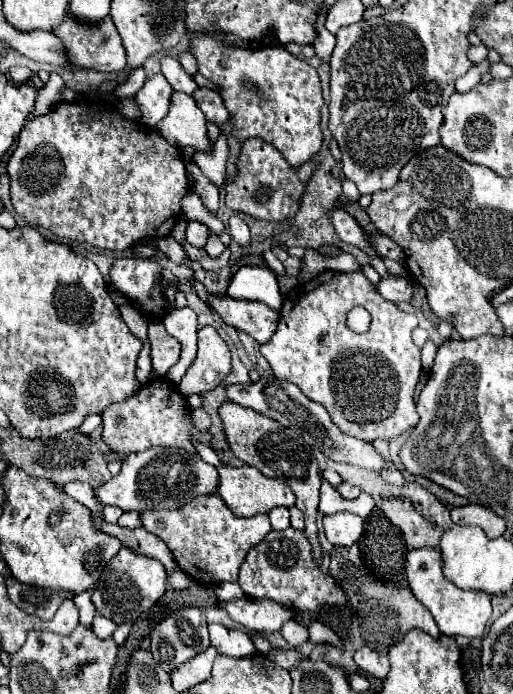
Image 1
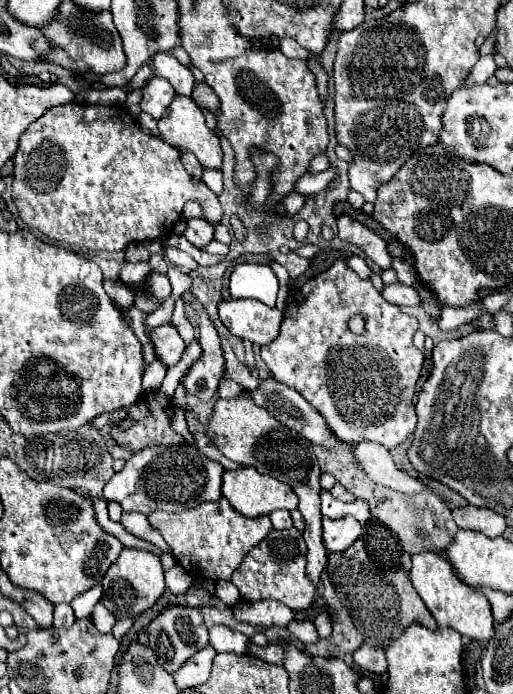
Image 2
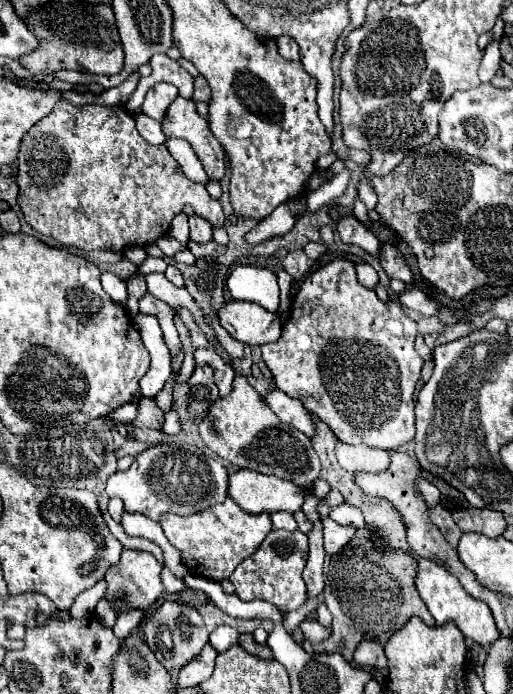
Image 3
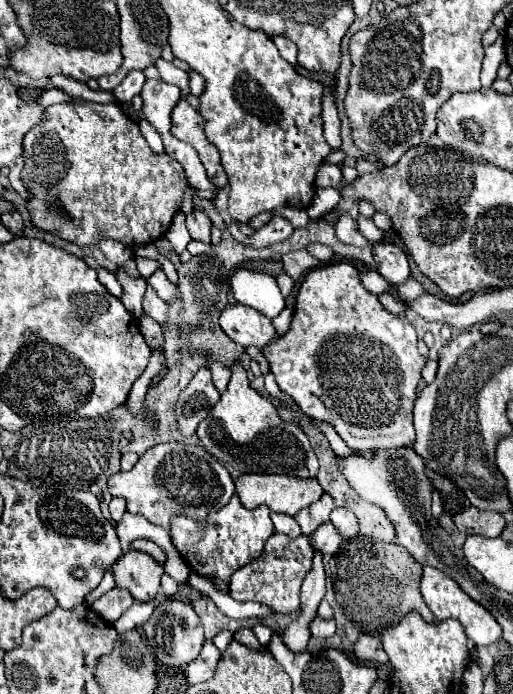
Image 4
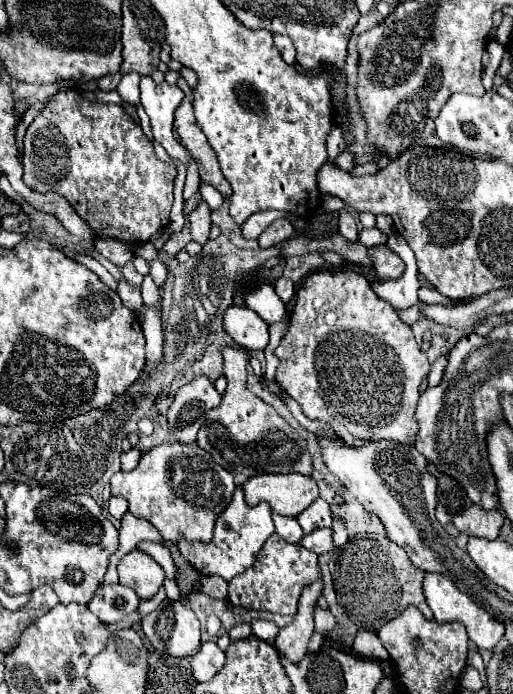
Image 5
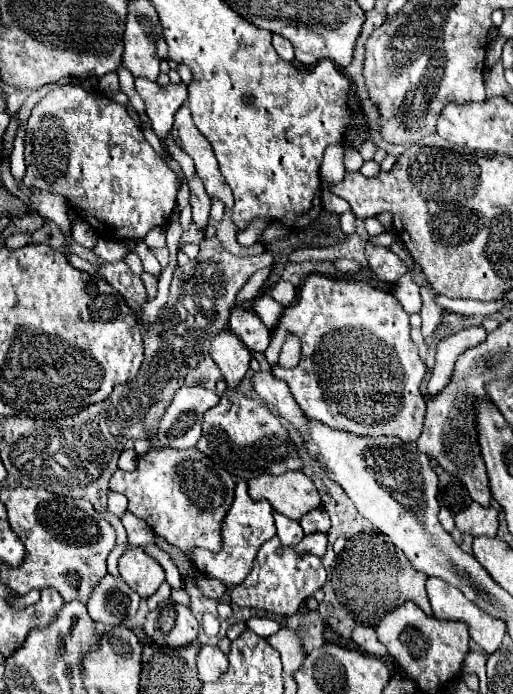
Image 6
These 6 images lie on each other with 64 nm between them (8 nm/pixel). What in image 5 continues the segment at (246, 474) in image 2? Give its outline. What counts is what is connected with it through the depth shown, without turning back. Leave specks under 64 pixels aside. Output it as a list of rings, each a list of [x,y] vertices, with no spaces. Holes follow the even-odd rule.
[[[258,474],[242,484],[244,498],[250,506],[268,502],[272,512],[298,516],[318,498],[318,486],[302,474]]]

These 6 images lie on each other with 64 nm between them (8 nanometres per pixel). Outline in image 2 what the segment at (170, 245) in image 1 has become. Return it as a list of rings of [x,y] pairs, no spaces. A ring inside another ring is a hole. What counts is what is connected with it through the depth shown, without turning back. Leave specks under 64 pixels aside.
[[[163,246],[163,250],[165,257],[175,266],[189,270],[194,270],[198,267],[198,263],[184,251],[167,246]]]

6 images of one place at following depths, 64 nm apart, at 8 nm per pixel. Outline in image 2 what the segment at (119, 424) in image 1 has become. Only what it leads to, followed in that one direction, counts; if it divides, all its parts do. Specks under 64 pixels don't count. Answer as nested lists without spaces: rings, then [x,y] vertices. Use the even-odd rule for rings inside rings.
[[[160,390],[156,392],[144,392],[144,396],[126,408],[126,418],[132,418],[134,424],[126,430],[120,428],[120,422],[112,422],[110,424],[110,436],[112,440],[126,448],[126,450],[132,450],[132,452],[138,452],[146,446],[182,446],[184,444],[184,438],[170,426],[170,412],[172,412],[174,404],[168,396],[164,396]]]

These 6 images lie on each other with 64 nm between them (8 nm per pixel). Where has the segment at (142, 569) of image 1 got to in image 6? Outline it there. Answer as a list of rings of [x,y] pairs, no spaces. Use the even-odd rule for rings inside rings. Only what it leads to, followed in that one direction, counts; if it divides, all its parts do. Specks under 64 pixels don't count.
[[[130,548],[122,554],[118,560],[120,576],[128,586],[138,592],[142,598],[152,596],[158,586],[164,582],[164,570],[162,566],[148,556],[142,548]]]

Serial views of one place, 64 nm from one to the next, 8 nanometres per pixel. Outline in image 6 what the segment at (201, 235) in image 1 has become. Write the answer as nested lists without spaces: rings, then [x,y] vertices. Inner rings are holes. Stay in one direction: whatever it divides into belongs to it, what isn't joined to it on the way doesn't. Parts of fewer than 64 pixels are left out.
[[[196,176],[190,184],[190,204],[192,204],[192,220],[194,224],[200,226],[200,230],[206,228],[208,224],[208,216],[210,216],[210,198],[204,192],[204,184],[200,182],[200,178]]]

